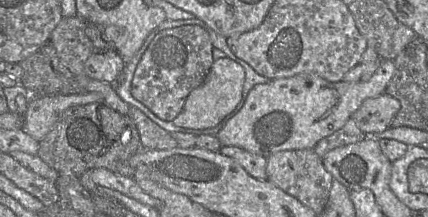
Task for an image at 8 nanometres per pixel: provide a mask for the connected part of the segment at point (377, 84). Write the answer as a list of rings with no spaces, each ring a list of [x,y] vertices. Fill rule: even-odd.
[[[382,59],[378,69],[366,82],[330,82],[315,73],[271,79],[253,86],[243,107],[226,121],[216,136],[221,146],[236,146],[264,157],[278,151],[313,149],[321,139],[341,129],[364,100],[384,94],[394,73],[394,61]]]

